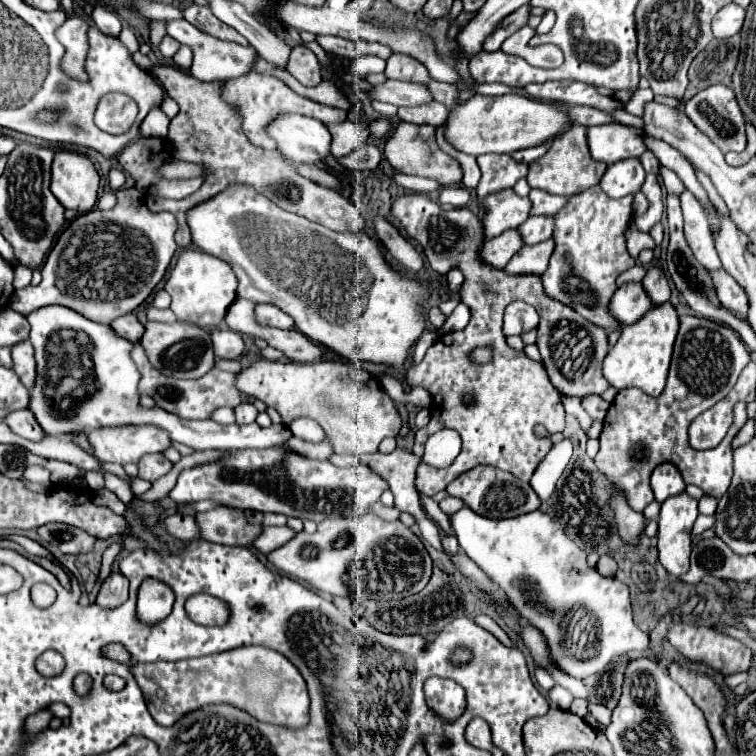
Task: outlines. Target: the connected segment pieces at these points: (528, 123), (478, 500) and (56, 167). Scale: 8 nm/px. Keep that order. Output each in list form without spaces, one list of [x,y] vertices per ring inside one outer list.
[[[473,95],[469,101],[459,105],[447,119],[445,137],[455,149],[481,155],[481,153],[513,153],[519,149],[543,145],[553,141],[555,137],[563,135],[573,121],[565,111],[563,101],[545,101],[545,99],[531,99],[525,95],[501,95],[501,97],[483,97]]]
[[[475,467],[471,471],[463,473],[453,483],[449,483],[449,487],[445,491],[453,497],[463,499],[467,507],[471,507],[475,513],[489,517],[489,519],[519,517],[519,515],[539,509],[539,505],[541,505],[537,493],[531,489],[529,483],[519,481],[511,473],[501,471],[501,469],[493,469],[493,467]]]
[[[57,151],[53,159],[51,193],[65,209],[87,213],[97,203],[99,173],[95,165],[71,151]]]

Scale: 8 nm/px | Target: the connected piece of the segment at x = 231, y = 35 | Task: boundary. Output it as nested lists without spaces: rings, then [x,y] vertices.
[[[189,3],[189,5],[185,5],[185,9],[183,9],[183,17],[185,17],[191,25],[195,25],[199,31],[203,31],[203,33],[207,33],[207,35],[213,35],[213,37],[225,39],[225,41],[235,41],[235,43],[239,43],[239,45],[249,45],[249,41],[247,41],[241,33],[237,33],[235,29],[231,29],[227,23],[219,21],[219,19],[211,13],[209,7],[201,7],[201,5]]]

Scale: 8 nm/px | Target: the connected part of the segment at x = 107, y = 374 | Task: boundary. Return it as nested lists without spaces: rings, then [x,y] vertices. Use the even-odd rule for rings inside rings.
[[[61,305],[41,307],[35,313],[27,315],[27,321],[31,325],[29,341],[35,347],[35,361],[37,361],[37,377],[31,389],[29,409],[33,411],[45,435],[49,437],[75,435],[101,427],[155,425],[165,429],[171,441],[189,445],[195,451],[265,449],[265,447],[281,445],[289,437],[293,437],[287,425],[271,425],[265,429],[259,427],[257,423],[221,425],[215,423],[213,419],[187,421],[159,407],[151,407],[151,409],[141,407],[139,403],[141,373],[131,357],[133,343],[119,337],[109,325],[89,321],[77,311]],[[63,355],[69,355],[71,359],[63,359]]]

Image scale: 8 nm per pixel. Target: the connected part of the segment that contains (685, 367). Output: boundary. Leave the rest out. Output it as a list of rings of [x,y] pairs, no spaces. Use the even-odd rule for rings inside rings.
[[[681,315],[679,321],[681,327],[663,393],[659,397],[651,397],[639,389],[619,391],[607,411],[603,433],[599,437],[601,449],[595,457],[595,465],[609,481],[615,481],[627,491],[629,505],[635,511],[643,511],[653,501],[649,477],[651,471],[665,461],[679,467],[685,483],[693,483],[701,487],[705,495],[719,499],[727,491],[733,477],[731,442],[747,421],[747,405],[737,403],[735,421],[723,441],[709,451],[691,449],[687,437],[691,421],[727,397],[727,393],[735,387],[743,367],[751,361],[751,353],[739,335],[727,325],[693,315]]]

